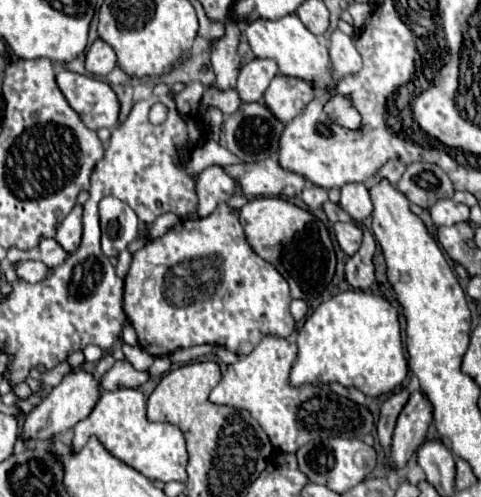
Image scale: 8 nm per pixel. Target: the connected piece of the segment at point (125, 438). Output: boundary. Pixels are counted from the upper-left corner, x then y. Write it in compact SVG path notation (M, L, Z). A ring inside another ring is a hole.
M116 389L104 391L94 405L92 413L78 421L72 437L72 451L80 451L86 441L96 435L98 441L116 459L140 471L150 481L186 481L186 441L182 431L170 423L152 423L146 419L146 399L138 389Z

